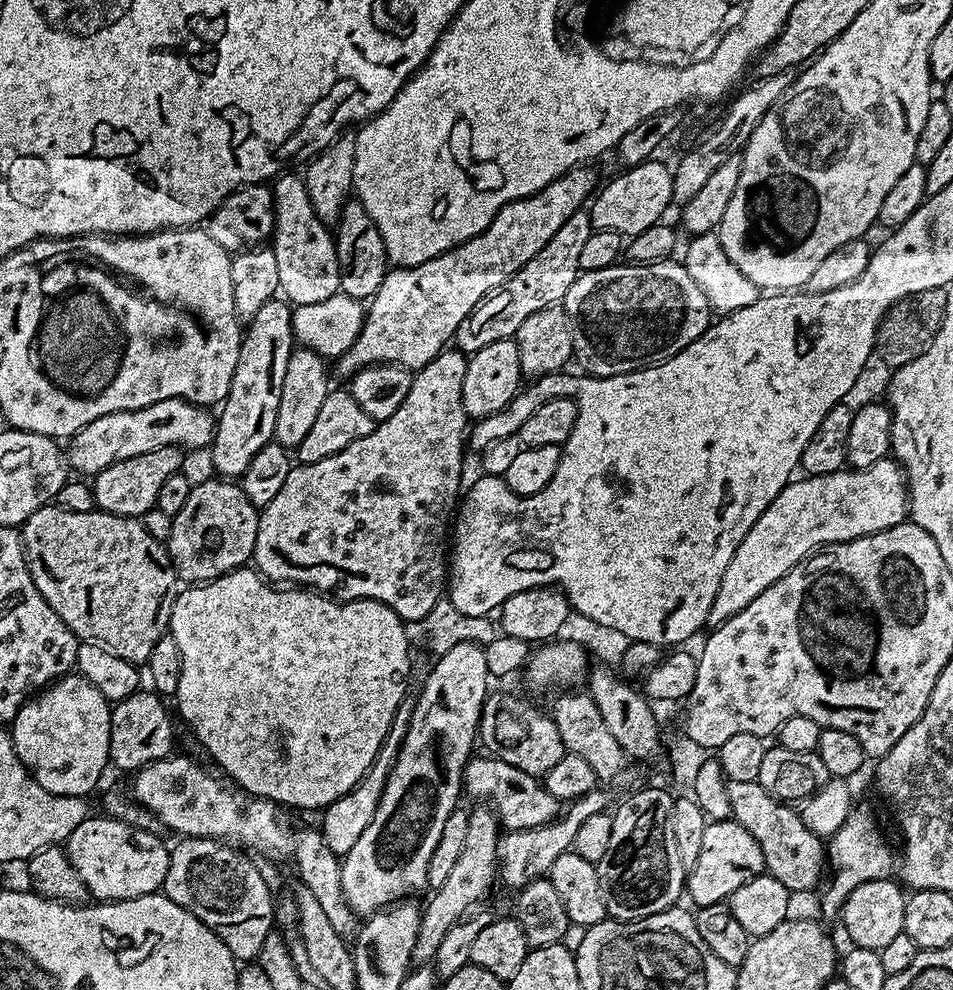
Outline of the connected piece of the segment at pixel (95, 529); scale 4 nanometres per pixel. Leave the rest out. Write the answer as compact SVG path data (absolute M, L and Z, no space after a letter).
M57 506L34 510L34 514L30 514L30 518L19 529L19 534L24 545L24 555L28 557L28 569L32 575L32 584L40 591L42 598L46 598L48 605L56 611L58 618L62 618L62 622L66 622L68 629L81 641L94 640L97 644L106 645L114 654L118 654L118 658L126 658L126 662L137 666L147 665L150 660L150 650L154 650L158 638L162 638L169 631L172 623L172 607L178 591L176 571L172 565L172 559L168 557L167 547L161 541L150 538L150 534L144 529L144 525L139 519L115 516L99 510L74 513Z

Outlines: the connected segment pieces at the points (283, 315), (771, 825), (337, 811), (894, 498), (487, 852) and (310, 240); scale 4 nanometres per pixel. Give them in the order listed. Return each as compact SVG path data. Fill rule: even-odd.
M273 298L266 302L266 306L262 306L262 310L258 310L258 314L254 314L252 320L247 321L246 327L243 329L240 349L238 350L238 366L234 366L234 378L230 382L230 390L226 394L224 403L219 405L218 415L215 417L216 433L212 436L210 445L210 453L212 452L212 464L216 467L215 475L220 478L239 478L243 476L246 466L250 466L254 454L258 454L258 450L262 450L262 446L273 443L276 435L276 419L278 418L278 406L282 398L282 378L286 378L286 362L290 362L290 354L294 347L294 337L292 335L292 308L289 307L283 299Z
M730 780L728 781L728 806L731 819L746 826L746 830L750 830L750 834L754 834L758 846L762 846L767 875L778 878L778 882L782 882L782 886L786 886L789 893L808 892L819 882L820 875L822 875L822 880L826 872L825 841L818 834L814 834L814 830L810 830L810 826L806 826L806 822L802 822L799 811L791 803L781 802L778 798L774 798L756 780L754 782Z
M404 699L398 706L393 721L390 722L390 730L386 730L386 738L374 758L370 770L366 770L366 774L354 786L354 790L342 794L342 798L338 798L331 806L323 809L321 816L324 817L318 821L318 827L321 834L326 838L326 846L330 846L330 850L334 850L336 856L343 858L347 852L354 850L359 836L366 831L366 826L370 826L370 822L374 819L374 810L378 810L378 802L382 798L386 778L398 758L398 750L402 746L402 742L410 730L410 718L415 705L415 699Z
M885 458L869 468L841 470L825 476L805 475L803 479L789 479L781 487L778 498L749 527L746 538L732 550L722 582L716 587L714 602L708 605L709 625L725 624L738 610L746 610L762 590L774 586L778 578L824 545L890 530L905 523L908 516L904 471L895 459Z
M476 806L468 812L470 827L466 830L466 847L454 866L454 871L441 888L431 893L428 905L423 905L420 914L418 938L414 946L412 963L416 966L428 966L433 963L435 952L442 943L442 938L450 928L468 916L477 907L475 905L498 880L499 844L502 837L502 825L495 812L488 806Z
M281 174L271 185L276 207L276 226L270 237L274 258L278 258L279 295L289 305L326 302L340 292L340 267L336 242L329 225L323 224L310 206L310 194L299 175Z

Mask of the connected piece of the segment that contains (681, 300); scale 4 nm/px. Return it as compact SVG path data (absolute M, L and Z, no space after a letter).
M669 258L659 260L653 264L634 264L631 262L617 262L606 270L590 270L589 272L581 272L574 278L574 282L570 286L570 290L566 290L562 301L562 307L568 325L572 331L572 355L575 363L580 363L585 368L587 375L592 378L603 378L605 376L621 376L627 372L639 372L645 368L650 368L654 364L661 364L664 360L668 360L672 356L678 355L686 346L690 346L690 342L700 339L703 332L708 331L708 325L713 323L714 313L712 307L706 302L706 294L702 294L702 290L698 290L698 286L690 274L684 269L683 263L677 262L675 259Z

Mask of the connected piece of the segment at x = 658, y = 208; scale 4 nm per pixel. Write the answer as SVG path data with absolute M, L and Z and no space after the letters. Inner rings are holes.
M651 158L643 164L621 171L608 185L601 187L595 193L590 204L590 215L593 229L618 232L625 238L636 236L642 230L661 223L664 211L672 199L673 169L659 164L656 158Z

